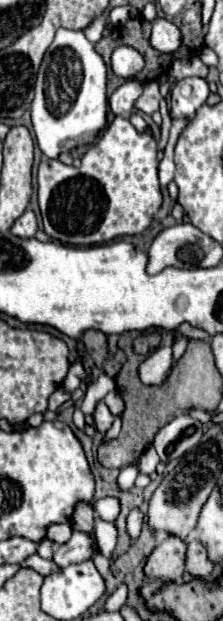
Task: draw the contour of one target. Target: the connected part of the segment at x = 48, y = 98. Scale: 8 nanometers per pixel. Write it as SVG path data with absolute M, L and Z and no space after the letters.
M59 28L41 62L35 100L31 104L33 130L41 152L57 158L59 152L91 144L107 124L107 66L81 30Z

